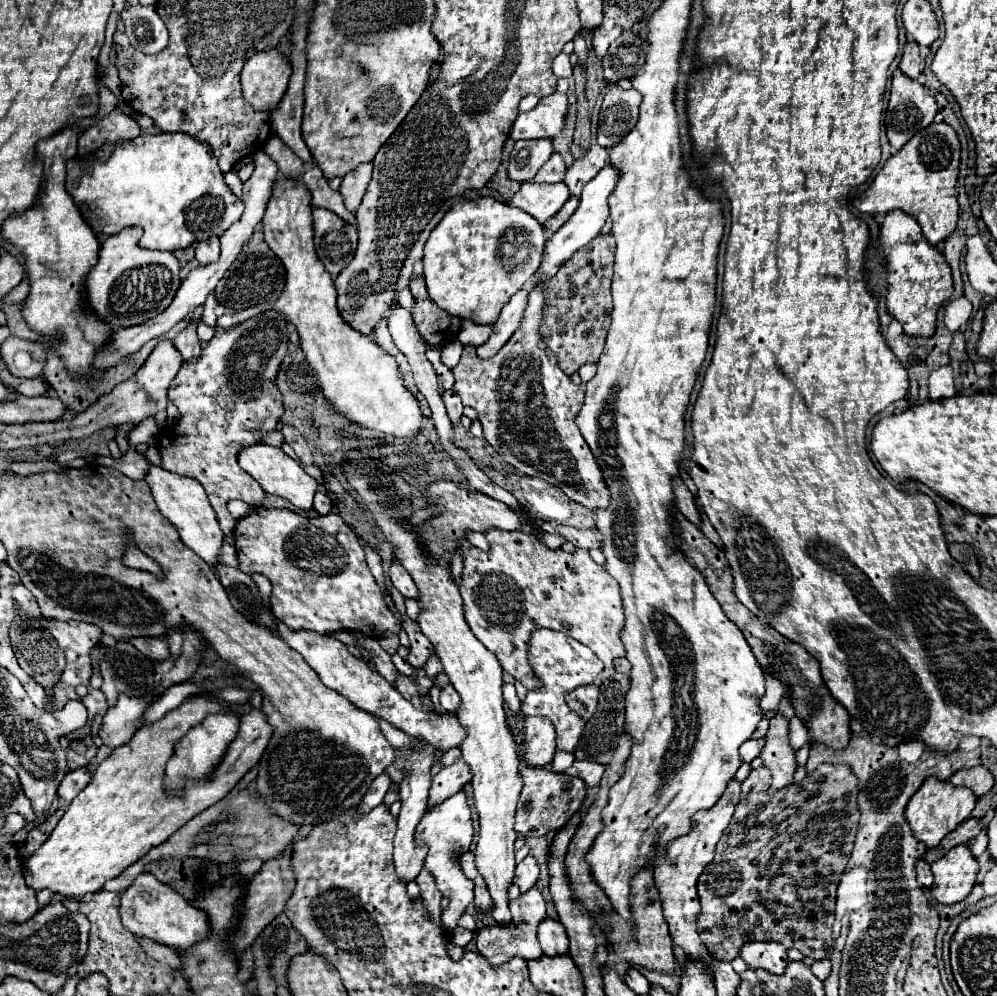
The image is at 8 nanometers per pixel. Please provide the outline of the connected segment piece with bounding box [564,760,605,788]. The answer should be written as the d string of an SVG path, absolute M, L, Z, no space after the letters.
M577 760L573 766L567 769L564 773L570 776L581 778L587 786L597 786L601 776L603 776L603 770L605 766L597 764L597 762L587 762L587 760Z

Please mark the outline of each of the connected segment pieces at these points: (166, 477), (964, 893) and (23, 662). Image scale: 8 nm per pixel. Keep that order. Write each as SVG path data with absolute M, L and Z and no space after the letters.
M151 466L145 480L151 486L153 498L159 506L161 514L167 516L167 520L177 528L183 544L187 544L199 558L203 558L215 570L215 566L219 564L225 534L219 528L219 522L215 518L215 512L209 504L209 498L203 490L203 486L195 478L177 476L177 474L171 474L159 466Z
M961 844L951 848L941 860L933 862L931 870L935 874L931 896L939 904L951 906L965 900L977 884L979 864L969 846Z
M19 616L15 618L15 624L9 630L9 638L17 656L19 666L31 676L35 678L39 684L53 688L59 680L59 676L65 670L65 654L63 650L57 646L55 638L51 636L51 632L45 628L45 620L41 618L31 618L31 616Z

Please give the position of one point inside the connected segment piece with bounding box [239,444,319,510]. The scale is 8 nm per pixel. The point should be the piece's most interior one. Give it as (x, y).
(278, 474)

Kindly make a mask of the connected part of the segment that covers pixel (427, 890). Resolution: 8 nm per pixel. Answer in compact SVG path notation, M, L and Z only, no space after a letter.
M421 870L421 874L417 876L417 884L421 888L421 898L425 902L425 908L429 912L429 918L433 922L441 922L441 898L443 894L439 894L439 888L435 886L435 878L431 878L429 870Z

